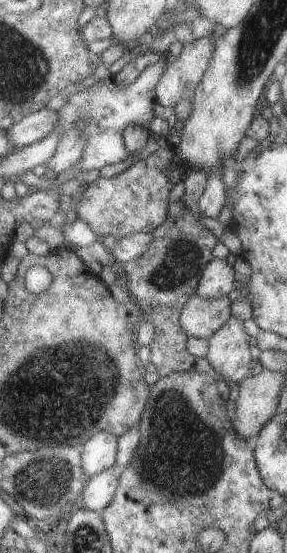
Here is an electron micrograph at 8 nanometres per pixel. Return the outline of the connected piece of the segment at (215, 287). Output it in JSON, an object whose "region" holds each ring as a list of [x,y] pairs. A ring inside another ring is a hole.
{"region":[[[212,260],[212,264],[208,264],[208,268],[204,270],[196,296],[200,296],[202,300],[220,300],[236,290],[234,286],[234,266],[230,266],[228,260]]]}

